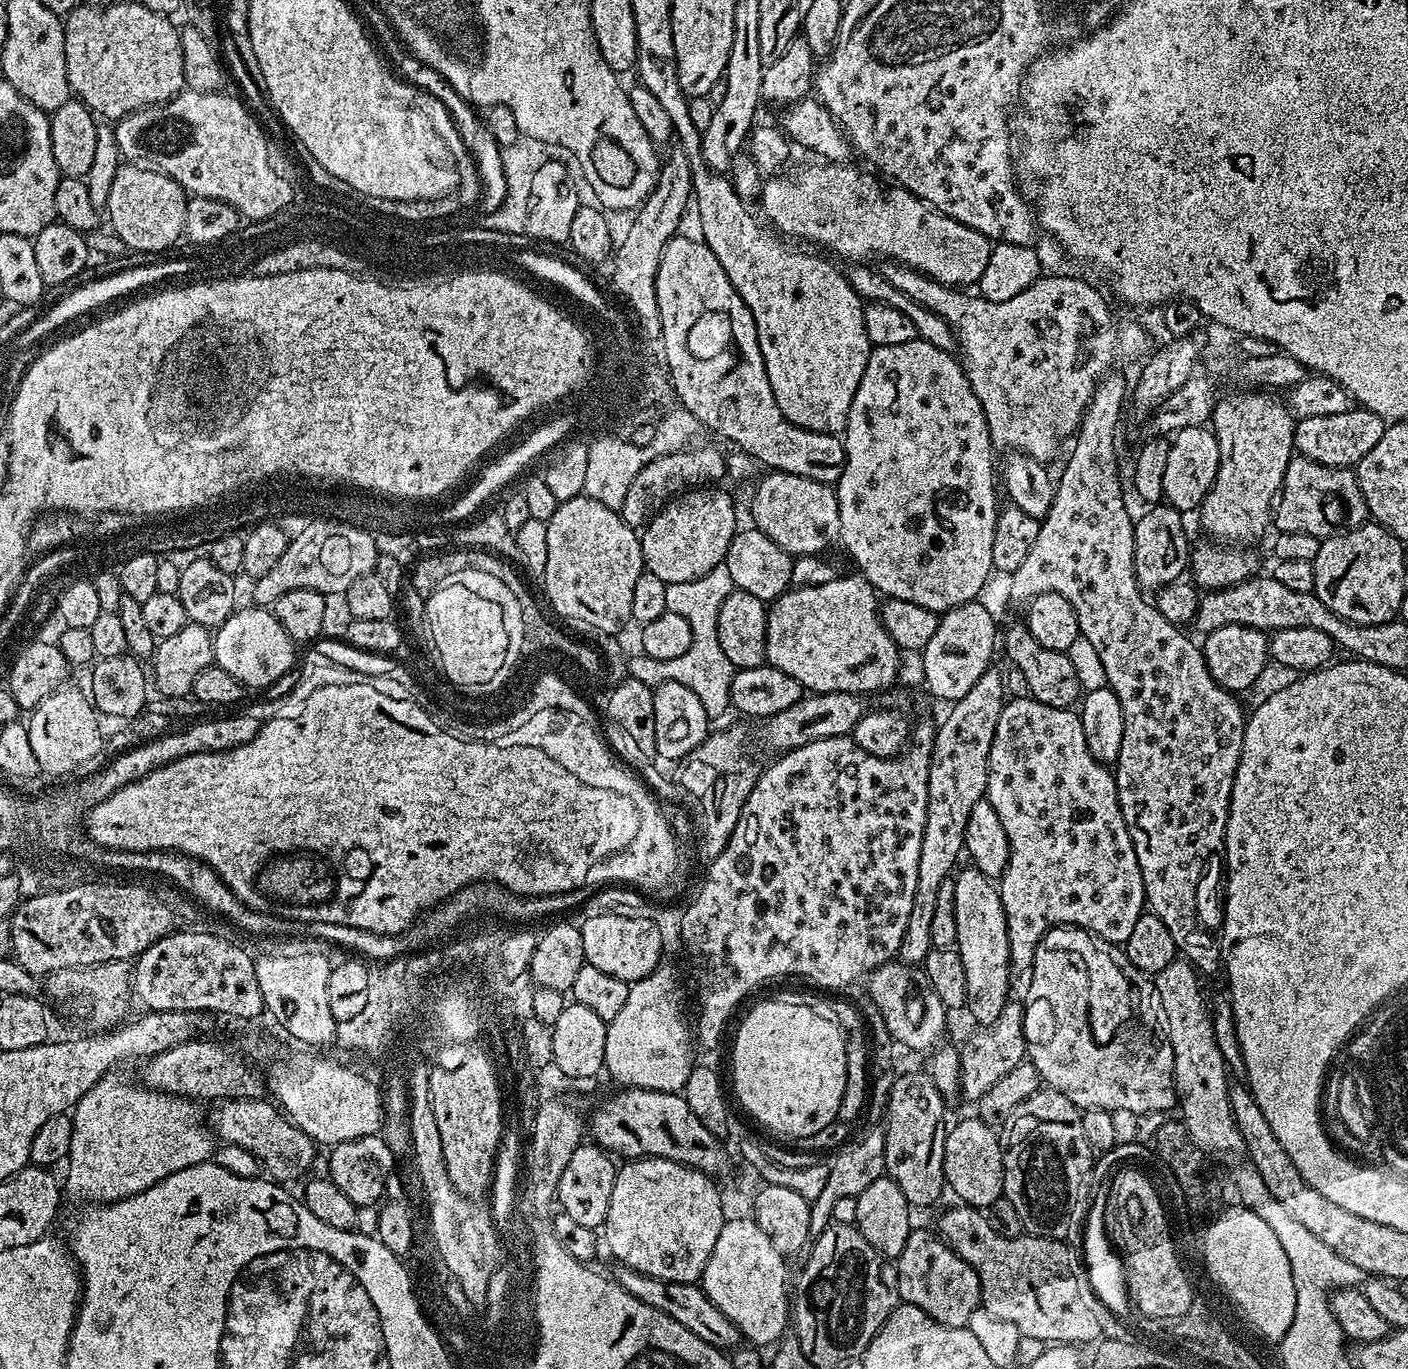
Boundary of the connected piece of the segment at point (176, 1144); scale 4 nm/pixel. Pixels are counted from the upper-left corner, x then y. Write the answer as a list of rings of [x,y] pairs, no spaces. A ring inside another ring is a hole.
[[[117,1074],[102,1077],[74,1106],[72,1137],[66,1169],[72,1177],[68,1184],[81,1192],[88,1202],[115,1202],[154,1186],[162,1178],[195,1164],[206,1164],[214,1156],[214,1133],[200,1117],[199,1103],[182,1096],[169,1096],[143,1083],[131,1084]]]

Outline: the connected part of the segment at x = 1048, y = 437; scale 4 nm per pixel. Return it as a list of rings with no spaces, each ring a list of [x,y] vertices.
[[[884,260],[878,270],[890,286],[906,294],[906,298],[918,302],[918,306],[926,306],[926,310],[938,314],[951,326],[958,359],[982,406],[988,433],[997,449],[1025,452],[1041,462],[1054,459],[1060,452],[1060,443],[1067,436],[1068,439],[1075,437],[1090,398],[1097,384],[1115,365],[1112,363],[1116,355],[1120,351],[1128,356],[1149,351],[1147,334],[1136,324],[1120,332],[1103,294],[1094,285],[1076,276],[1044,274],[1026,286],[1022,294],[1014,294],[1014,298],[1006,298],[1006,302],[990,302],[983,294],[971,296],[968,293],[971,291],[932,280],[925,272],[909,268],[906,264],[897,264],[894,260]]]

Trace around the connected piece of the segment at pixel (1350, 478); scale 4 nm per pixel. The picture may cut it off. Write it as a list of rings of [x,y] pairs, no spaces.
[[[1299,454],[1286,466],[1284,487],[1274,504],[1274,528],[1277,533],[1297,532],[1321,538],[1338,536],[1350,528],[1359,528],[1369,519],[1366,498],[1358,486],[1352,468],[1335,468],[1314,462]]]

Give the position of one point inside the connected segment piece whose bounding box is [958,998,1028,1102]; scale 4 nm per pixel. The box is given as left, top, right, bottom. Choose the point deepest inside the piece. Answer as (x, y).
(994, 1050)

